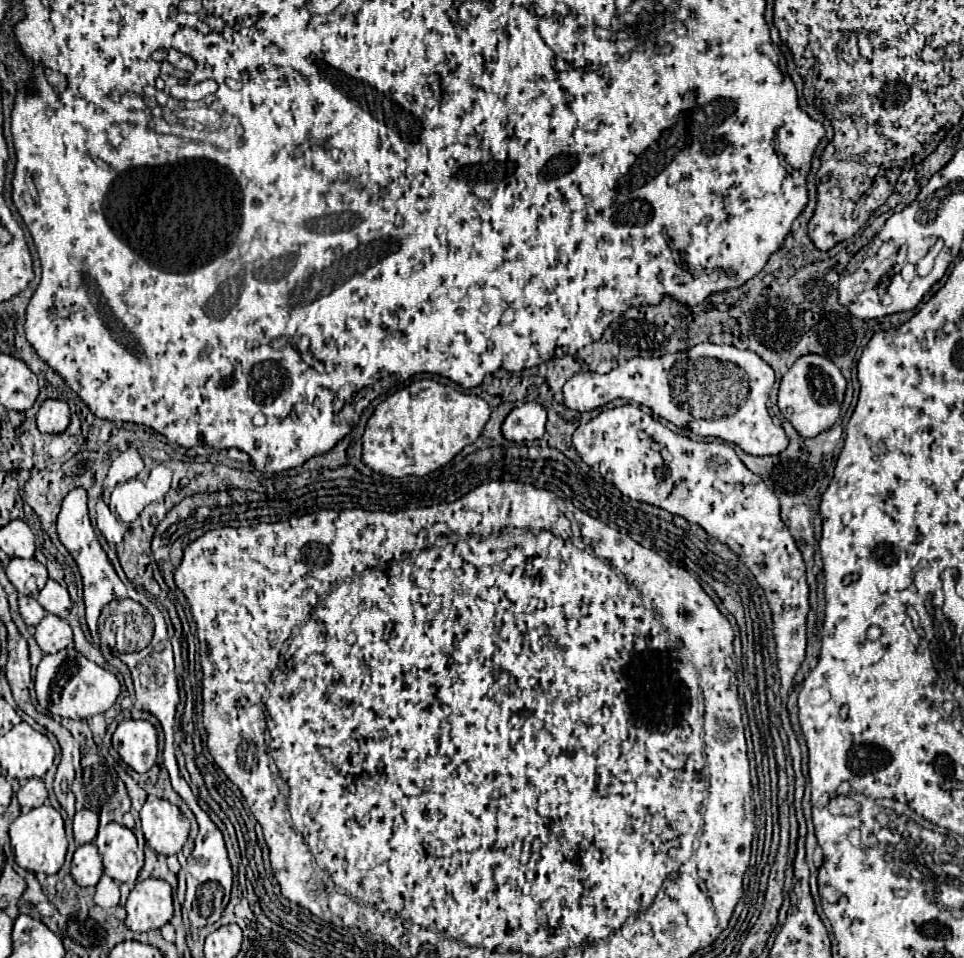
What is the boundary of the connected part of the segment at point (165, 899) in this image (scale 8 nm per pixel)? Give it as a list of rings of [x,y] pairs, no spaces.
[[[147,878],[139,882],[125,904],[127,928],[135,932],[149,932],[165,926],[173,918],[171,886],[165,880]]]

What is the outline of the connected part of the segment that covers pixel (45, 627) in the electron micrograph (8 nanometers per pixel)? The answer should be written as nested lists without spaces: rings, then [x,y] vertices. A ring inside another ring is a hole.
[[[47,614],[37,626],[35,640],[43,654],[57,654],[73,642],[73,632],[65,620],[61,620],[55,614]]]

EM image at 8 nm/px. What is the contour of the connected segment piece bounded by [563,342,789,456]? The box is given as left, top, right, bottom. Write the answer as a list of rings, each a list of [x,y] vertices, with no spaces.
[[[705,342],[689,348],[687,352],[675,352],[663,358],[641,358],[641,356],[631,358],[603,376],[595,372],[579,372],[565,382],[563,396],[565,396],[565,406],[577,412],[591,412],[605,406],[607,402],[625,398],[643,408],[647,406],[653,414],[673,422],[677,428],[689,428],[697,436],[715,436],[715,438],[733,442],[743,452],[753,456],[769,456],[769,454],[783,452],[789,444],[785,430],[773,424],[765,406],[773,384],[775,384],[773,368],[765,364],[755,352]]]

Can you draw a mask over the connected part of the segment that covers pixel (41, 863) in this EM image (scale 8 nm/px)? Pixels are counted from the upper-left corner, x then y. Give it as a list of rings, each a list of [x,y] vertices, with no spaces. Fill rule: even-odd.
[[[39,806],[29,810],[27,814],[21,814],[9,828],[11,836],[11,848],[15,852],[15,860],[21,868],[29,872],[43,872],[43,874],[57,874],[57,870],[65,862],[67,854],[67,838],[63,828],[63,818],[53,806]]]

